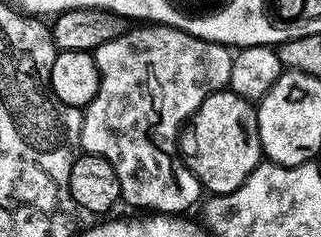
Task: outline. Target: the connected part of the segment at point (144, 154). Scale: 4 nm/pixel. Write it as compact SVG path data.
M145 23L140 27L130 28L128 33L119 35L119 39L111 39L111 43L103 43L103 47L95 50L95 56L97 59L97 69L101 73L101 82L99 83L99 91L95 95L95 99L91 99L91 103L84 106L83 109L81 119L81 149L85 153L94 153L96 157L107 159L111 163L111 167L115 167L115 175L119 179L119 187L121 188L121 201L124 204L134 205L137 209L145 209L141 211L152 211L154 214L188 214L190 212L188 209L197 200L199 200L198 202L202 200L203 190L200 183L197 182L197 176L185 166L185 160L181 158L181 150L179 148L181 130L185 122L192 117L193 112L203 103L203 99L207 99L207 95L220 93L228 86L233 53L226 46L217 45L214 41L204 41L195 35L184 33L182 29L176 29L170 25Z

